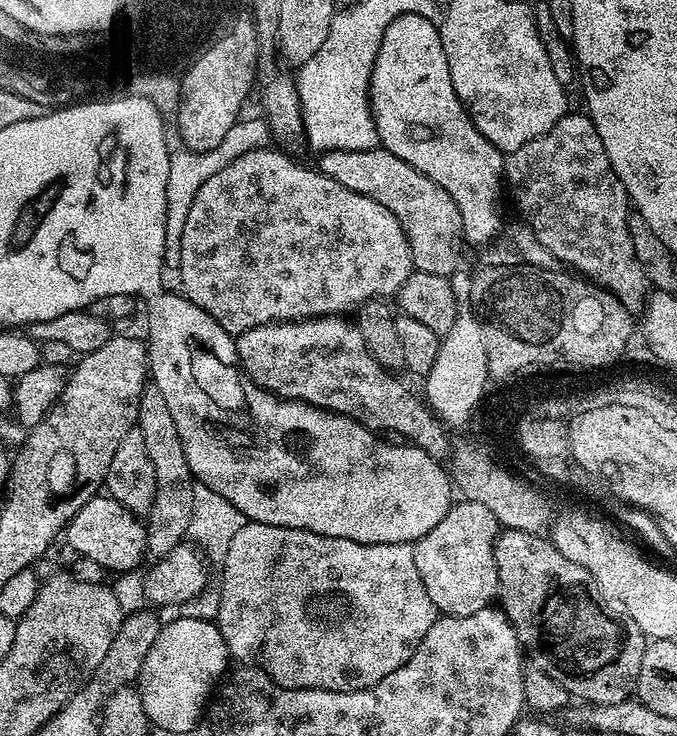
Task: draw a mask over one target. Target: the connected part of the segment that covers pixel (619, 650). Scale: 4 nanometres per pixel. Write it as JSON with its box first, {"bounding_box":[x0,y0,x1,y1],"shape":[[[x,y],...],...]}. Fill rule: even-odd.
{"bounding_box":[494,529,646,704],"shape":[[[507,529],[496,537],[494,562],[498,566],[499,607],[514,626],[531,667],[546,670],[558,686],[568,691],[569,697],[585,704],[613,704],[635,693],[646,637],[638,626],[613,616],[601,604],[590,574],[578,562],[570,562],[566,554],[552,545],[551,539],[520,529]]]}

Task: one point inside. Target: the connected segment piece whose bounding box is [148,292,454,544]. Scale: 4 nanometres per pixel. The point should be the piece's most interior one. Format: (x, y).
(284, 463)

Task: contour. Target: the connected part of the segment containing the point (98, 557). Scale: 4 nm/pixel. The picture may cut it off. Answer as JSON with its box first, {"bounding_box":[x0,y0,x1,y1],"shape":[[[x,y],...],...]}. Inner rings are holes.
{"bounding_box":[67,494,148,574],"shape":[[[97,494],[80,507],[68,523],[67,536],[68,544],[77,552],[77,557],[98,562],[112,574],[139,569],[140,559],[145,559],[148,546],[148,529],[145,521],[126,510],[122,502],[107,494]]]}

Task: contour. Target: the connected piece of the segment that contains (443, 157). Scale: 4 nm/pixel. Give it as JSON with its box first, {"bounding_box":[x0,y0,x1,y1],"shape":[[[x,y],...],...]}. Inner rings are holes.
{"bounding_box":[368,12,506,244],"shape":[[[407,12],[386,26],[386,34],[382,34],[382,46],[378,46],[372,67],[368,98],[372,102],[372,117],[376,120],[380,144],[398,154],[398,158],[410,162],[410,166],[422,174],[434,178],[434,182],[438,182],[438,186],[442,186],[442,190],[454,198],[462,214],[463,239],[472,244],[495,241],[502,228],[496,203],[500,200],[506,156],[476,129],[464,103],[458,98],[450,78],[450,62],[446,62],[446,50],[442,50],[440,29],[435,19]]]}

